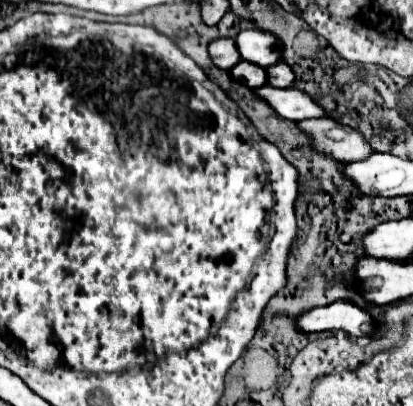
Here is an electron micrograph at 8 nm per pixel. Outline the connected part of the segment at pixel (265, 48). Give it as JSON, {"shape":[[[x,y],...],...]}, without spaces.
{"shape":[[[250,29],[250,31],[240,31],[234,37],[236,49],[240,51],[240,57],[244,61],[250,61],[258,67],[270,67],[274,63],[280,61],[280,41],[268,33],[268,31],[258,31],[258,29]]]}

